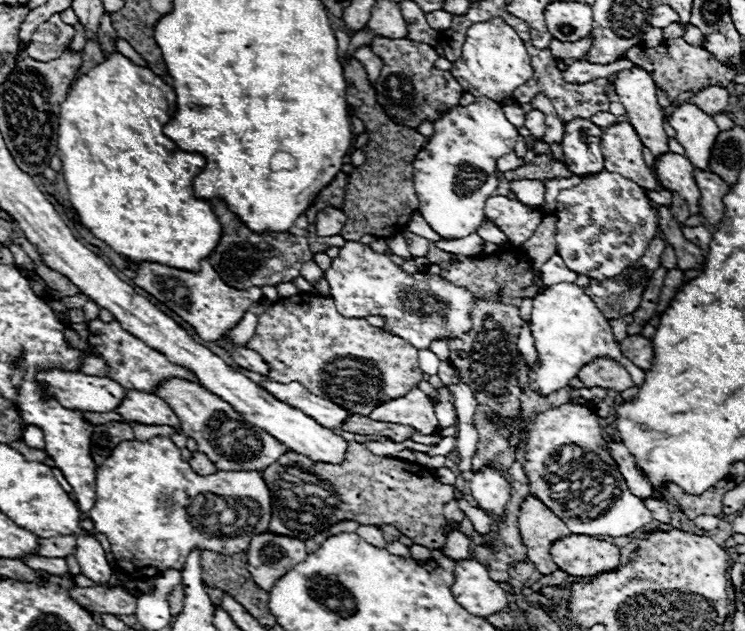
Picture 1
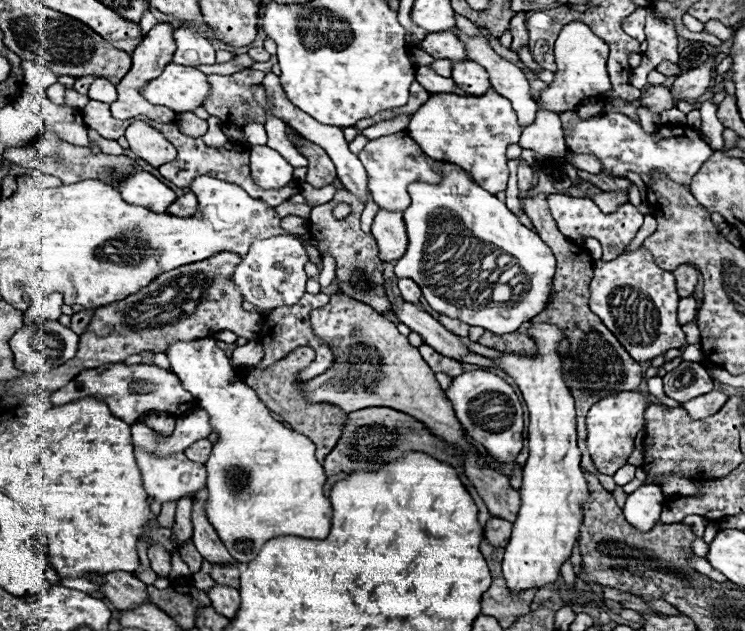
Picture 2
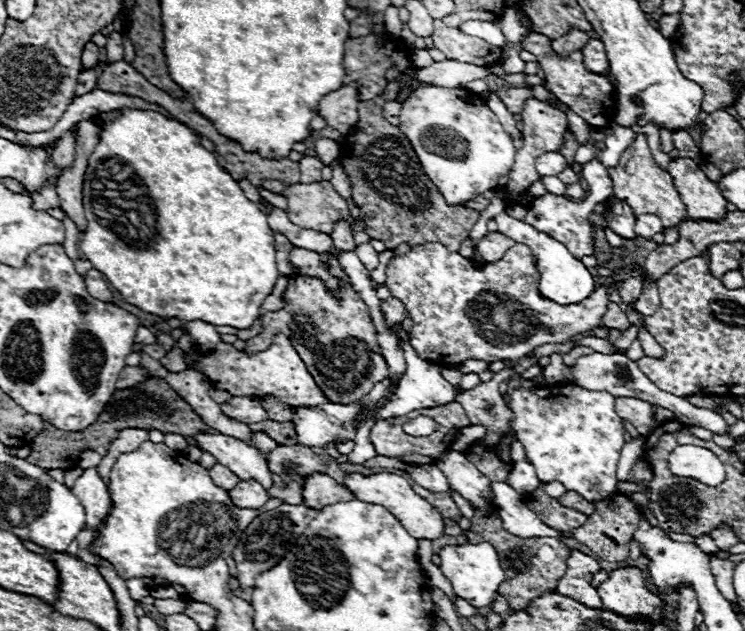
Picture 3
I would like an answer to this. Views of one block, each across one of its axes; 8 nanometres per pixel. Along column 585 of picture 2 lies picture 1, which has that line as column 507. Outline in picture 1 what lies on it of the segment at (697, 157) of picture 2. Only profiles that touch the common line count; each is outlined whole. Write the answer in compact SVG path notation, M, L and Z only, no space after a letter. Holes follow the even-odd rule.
M486 96L470 106L456 106L434 122L434 136L414 160L414 188L422 218L438 236L460 240L478 230L484 220L484 204L498 186L496 158L514 152L516 128L506 120L502 106Z

